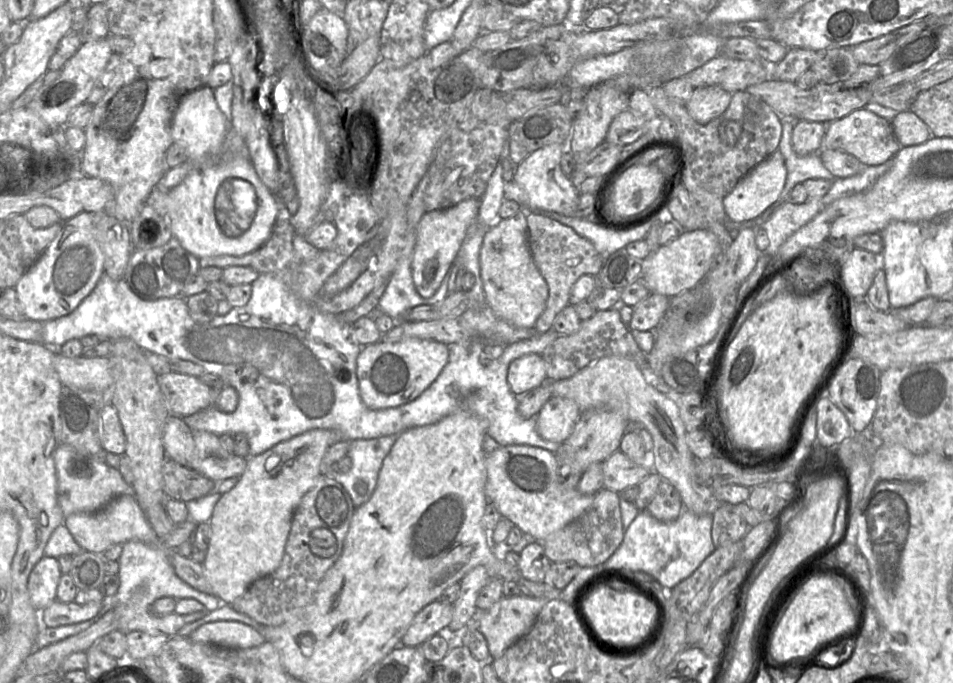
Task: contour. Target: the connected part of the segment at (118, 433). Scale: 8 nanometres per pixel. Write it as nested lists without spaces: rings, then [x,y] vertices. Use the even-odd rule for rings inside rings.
[[[108,402],[100,415],[100,444],[104,452],[122,456],[126,439],[116,408]]]

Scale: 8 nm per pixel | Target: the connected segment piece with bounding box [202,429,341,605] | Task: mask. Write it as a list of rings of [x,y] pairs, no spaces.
[[[312,429],[281,442],[261,455],[248,457],[247,466],[238,483],[222,494],[209,521],[211,539],[202,564],[204,575],[213,595],[222,604],[231,605],[241,597],[256,580],[275,571],[281,564],[291,529],[294,512],[302,497],[313,487],[322,473],[322,459],[330,446],[341,441],[341,434],[334,430]]]

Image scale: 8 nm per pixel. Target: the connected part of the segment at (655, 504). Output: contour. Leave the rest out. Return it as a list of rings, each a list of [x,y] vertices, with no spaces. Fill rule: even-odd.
[[[662,480],[656,494],[646,507],[646,511],[663,522],[676,520],[683,510],[684,506],[679,492],[666,480]]]

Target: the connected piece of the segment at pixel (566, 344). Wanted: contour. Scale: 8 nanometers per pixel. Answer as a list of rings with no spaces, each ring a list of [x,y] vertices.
[[[615,307],[597,311],[590,319],[582,321],[575,333],[560,335],[541,355],[546,364],[547,378],[553,381],[568,379],[583,368],[607,356],[619,356],[633,361],[646,379],[652,383],[654,383],[654,378],[658,378],[648,364],[647,354],[640,350],[629,327],[623,323]]]

